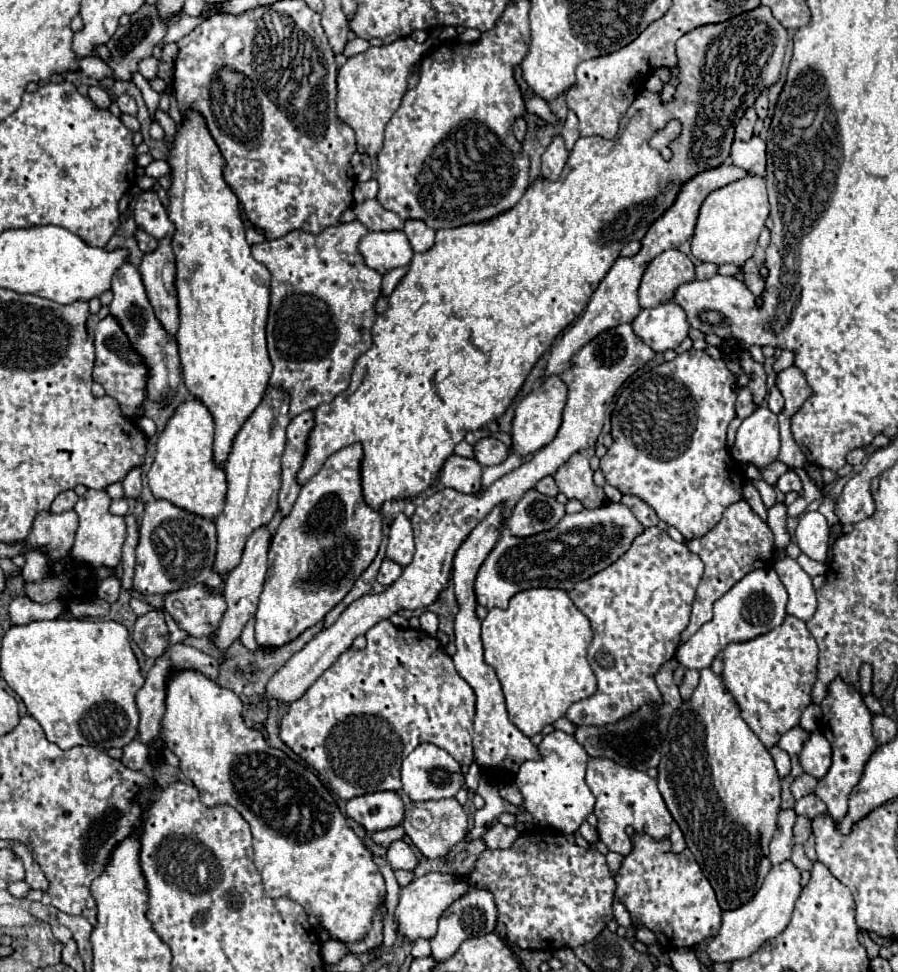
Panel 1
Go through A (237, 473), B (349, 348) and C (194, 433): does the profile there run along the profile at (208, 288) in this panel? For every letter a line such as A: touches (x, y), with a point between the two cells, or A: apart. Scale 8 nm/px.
A: touches (242, 425)
B: touches (268, 311)
C: touches (213, 430)

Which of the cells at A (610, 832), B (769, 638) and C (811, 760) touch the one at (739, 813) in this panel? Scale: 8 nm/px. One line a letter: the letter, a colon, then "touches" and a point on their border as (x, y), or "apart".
A: touches (663, 800)
B: touches (742, 716)
C: apart

